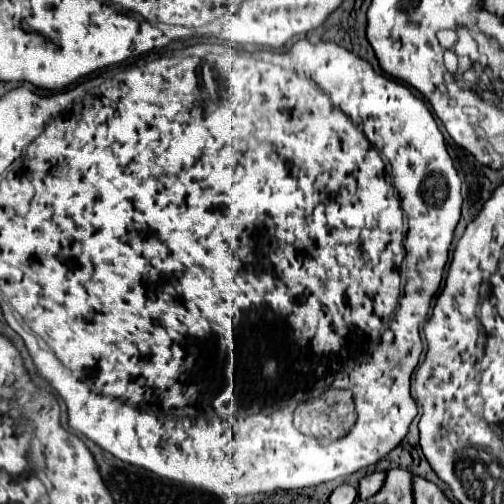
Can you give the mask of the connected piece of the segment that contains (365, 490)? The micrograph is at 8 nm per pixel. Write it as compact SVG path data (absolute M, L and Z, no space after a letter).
M381 470L381 472L373 472L373 474L365 476L365 478L361 480L361 484L359 484L359 496L361 496L363 500L375 496L375 494L383 488L383 484L385 484L385 476L387 476L385 470Z

